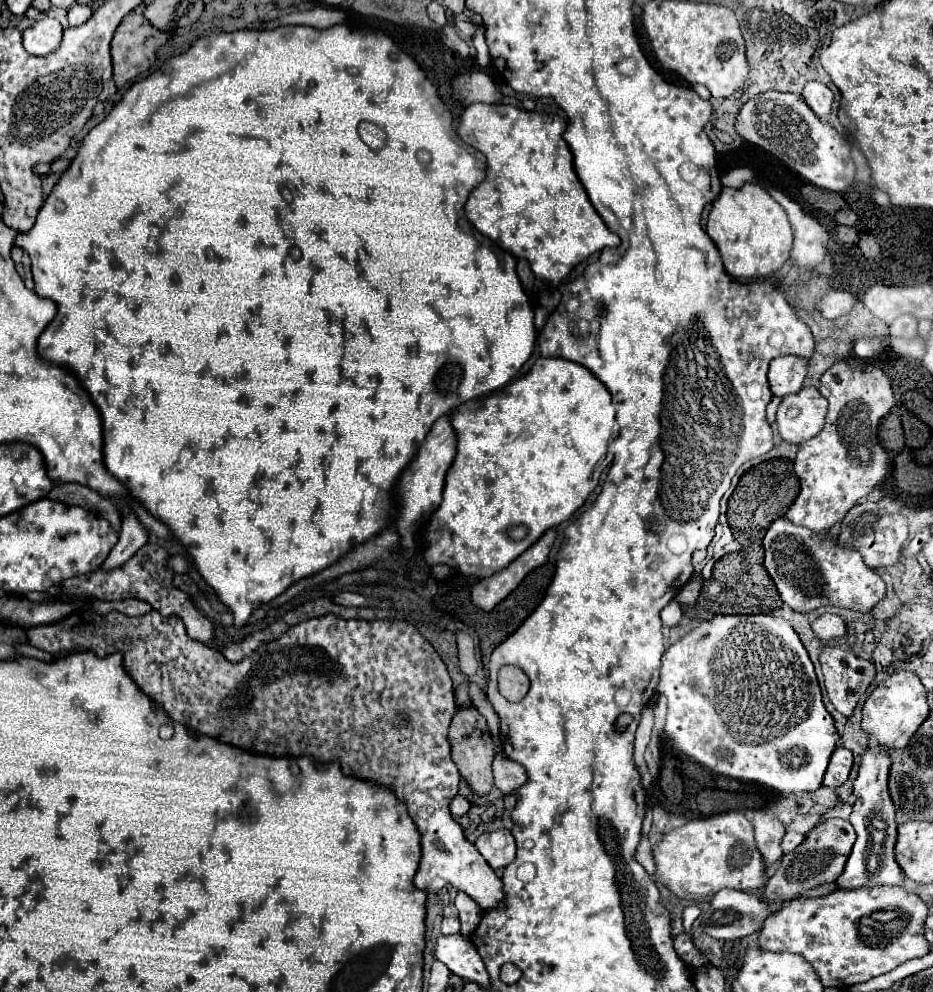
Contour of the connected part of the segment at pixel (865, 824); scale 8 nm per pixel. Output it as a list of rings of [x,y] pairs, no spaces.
[[[867,749],[861,761],[859,775],[853,785],[853,813],[849,817],[855,827],[857,841],[847,859],[845,871],[837,879],[837,887],[841,889],[859,889],[873,885],[895,885],[905,887],[905,875],[899,863],[895,861],[895,843],[897,843],[897,825],[895,825],[895,807],[887,791],[887,773],[889,773],[889,757],[875,749]]]

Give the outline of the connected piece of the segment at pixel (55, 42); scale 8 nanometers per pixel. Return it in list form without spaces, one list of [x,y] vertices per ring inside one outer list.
[[[43,17],[23,31],[23,45],[31,55],[45,57],[59,49],[63,41],[63,27],[57,19]]]

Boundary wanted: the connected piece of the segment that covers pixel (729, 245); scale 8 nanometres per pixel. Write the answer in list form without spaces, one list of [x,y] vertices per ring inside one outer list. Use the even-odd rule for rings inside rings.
[[[745,183],[739,189],[723,187],[707,217],[707,233],[721,251],[725,271],[735,279],[771,275],[789,259],[793,245],[785,209],[757,183]]]

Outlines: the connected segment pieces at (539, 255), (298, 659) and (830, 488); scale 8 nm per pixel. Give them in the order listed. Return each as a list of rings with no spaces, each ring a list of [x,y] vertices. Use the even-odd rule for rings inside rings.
[[[471,103],[463,111],[457,129],[461,141],[487,157],[487,177],[479,187],[473,189],[465,203],[467,219],[479,233],[499,243],[501,249],[513,253],[515,257],[527,259],[535,277],[555,285],[561,283],[571,273],[571,269],[591,253],[601,251],[603,247],[617,247],[621,243],[619,237],[605,227],[583,185],[579,183],[579,177],[573,169],[571,149],[561,137],[565,127],[567,121],[563,117],[551,117],[545,121],[545,117],[539,113],[511,105]]]
[[[85,607],[79,611],[73,611],[69,617],[65,617],[63,621],[51,623],[51,625],[37,625],[31,627],[27,631],[29,635],[29,643],[37,649],[43,649],[51,655],[59,655],[63,651],[93,651],[97,657],[105,657],[107,653],[115,653],[121,651],[123,653],[123,667],[127,671],[127,675],[135,681],[135,685],[149,695],[151,699],[155,699],[155,703],[177,723],[183,723],[187,729],[191,729],[197,735],[207,735],[213,737],[225,745],[249,751],[249,753],[257,753],[257,755],[271,755],[271,757],[313,757],[315,761],[321,763],[341,763],[341,771],[347,777],[357,777],[363,781],[369,781],[373,785],[391,789],[395,793],[395,797],[399,797],[399,801],[403,801],[407,805],[407,811],[413,819],[413,823],[417,825],[419,833],[421,833],[421,849],[423,849],[423,859],[419,865],[419,871],[415,875],[415,887],[427,893],[439,893],[443,887],[451,885],[455,889],[465,891],[467,895],[471,895],[481,909],[491,909],[497,907],[497,903],[503,899],[503,883],[501,879],[495,875],[495,871],[487,865],[487,861],[481,857],[481,853],[477,853],[477,847],[465,837],[465,829],[455,821],[455,817],[449,811],[449,803],[451,799],[457,795],[459,791],[459,771],[451,759],[451,751],[449,751],[449,741],[447,741],[447,729],[449,723],[457,711],[455,701],[453,701],[453,683],[451,677],[447,673],[447,667],[443,663],[443,659],[439,657],[439,653],[433,649],[433,645],[429,641],[423,639],[423,635],[417,631],[415,625],[407,623],[407,621],[363,621],[363,619],[335,619],[335,615],[323,615],[317,619],[309,619],[303,621],[295,627],[291,627],[285,635],[281,635],[277,641],[271,641],[267,645],[261,645],[257,651],[253,651],[249,657],[245,657],[239,663],[231,663],[227,661],[217,649],[207,647],[201,641],[195,641],[187,635],[185,625],[179,617],[163,617],[159,611],[151,611],[143,617],[129,617],[125,613],[119,611],[109,611],[107,615],[99,615],[93,609]]]
[[[855,357],[835,361],[823,373],[819,391],[829,401],[829,413],[823,431],[799,445],[793,463],[801,481],[801,491],[785,517],[795,525],[821,533],[831,529],[861,497],[883,483],[889,471],[889,455],[879,445],[877,425],[893,407],[895,397],[887,375],[879,367]],[[859,437],[867,441],[867,457],[859,457],[859,453],[855,453]]]

